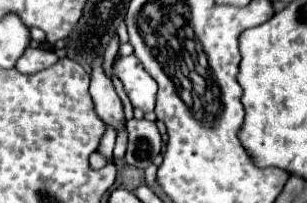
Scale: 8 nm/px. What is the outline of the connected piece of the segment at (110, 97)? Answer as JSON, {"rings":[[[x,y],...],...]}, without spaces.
{"rings":[[[101,57],[93,63],[91,73],[91,97],[95,103],[95,111],[101,117],[103,123],[113,127],[117,131],[117,145],[115,145],[115,159],[121,159],[125,155],[127,147],[127,129],[125,129],[125,115],[119,95],[115,93],[115,87],[109,77],[105,77],[101,69]]]}

